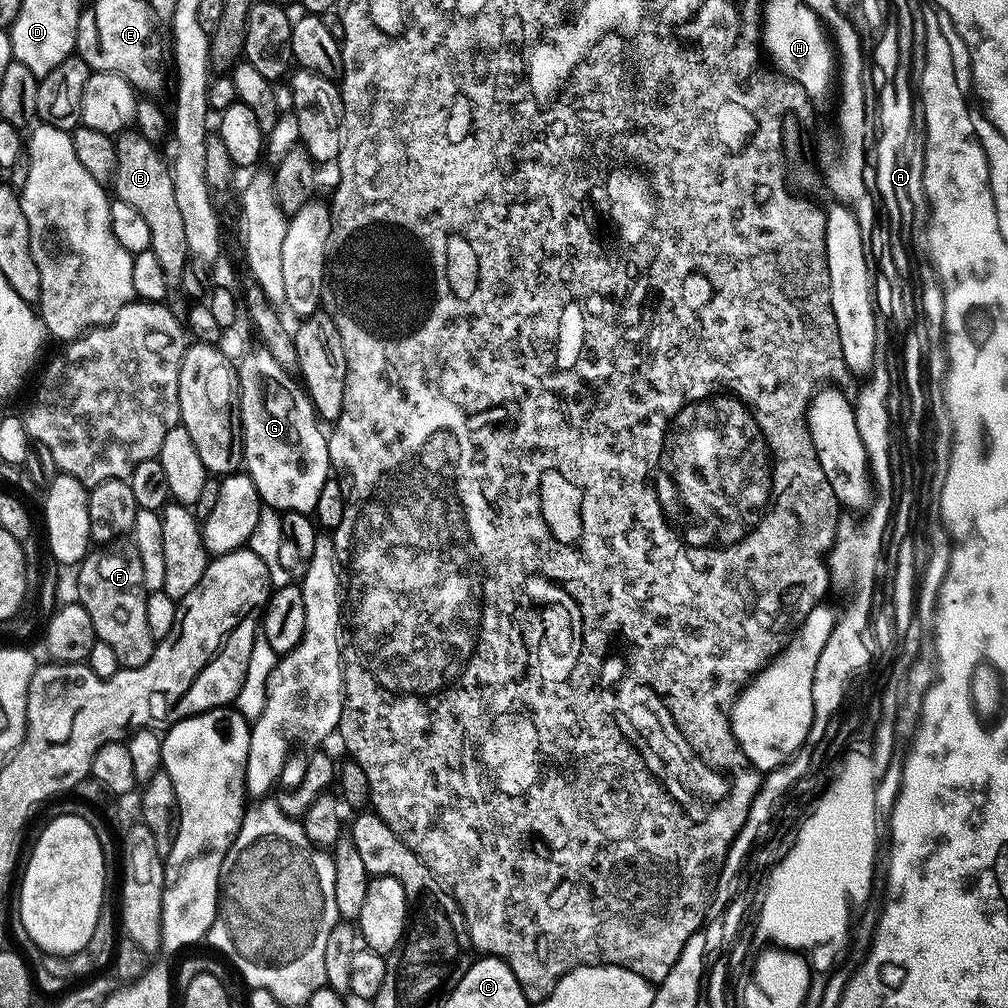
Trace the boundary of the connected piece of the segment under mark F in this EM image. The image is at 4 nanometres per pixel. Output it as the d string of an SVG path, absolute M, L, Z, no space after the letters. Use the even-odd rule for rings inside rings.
M116 542L111 546L89 551L78 565L78 600L86 614L90 614L90 622L94 622L96 639L106 642L106 646L114 650L121 668L137 668L150 662L158 642L150 634L150 626L146 622L148 592L142 578L142 558L138 558L135 546L128 542Z

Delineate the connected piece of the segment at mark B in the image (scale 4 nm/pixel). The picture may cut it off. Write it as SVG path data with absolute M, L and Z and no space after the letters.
M125 130L115 137L116 142L116 178L114 181L115 199L122 202L130 202L142 214L142 219L150 226L150 251L158 257L158 262L166 274L166 282L170 286L180 283L181 276L185 275L184 268L190 261L190 253L187 248L185 227L182 226L181 215L178 214L177 199L174 198L174 182L172 181L172 169L169 161L160 157L161 149L152 145L138 130Z

